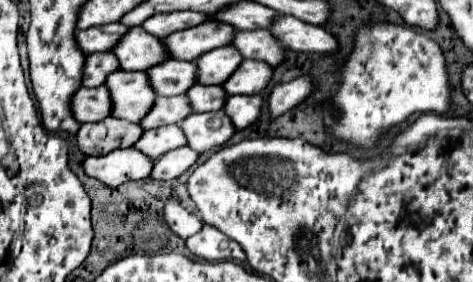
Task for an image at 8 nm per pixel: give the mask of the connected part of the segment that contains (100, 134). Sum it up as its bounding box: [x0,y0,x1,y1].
[77,117,141,155]

